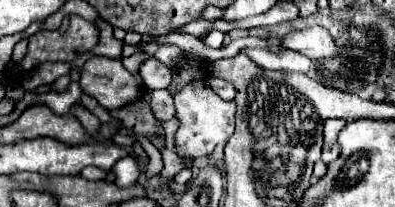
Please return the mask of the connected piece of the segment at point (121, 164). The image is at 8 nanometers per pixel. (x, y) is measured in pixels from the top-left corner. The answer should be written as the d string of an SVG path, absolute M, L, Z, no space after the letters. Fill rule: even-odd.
M126 156L116 162L112 171L115 173L115 183L119 187L128 188L136 183L140 175L140 167L132 156Z

